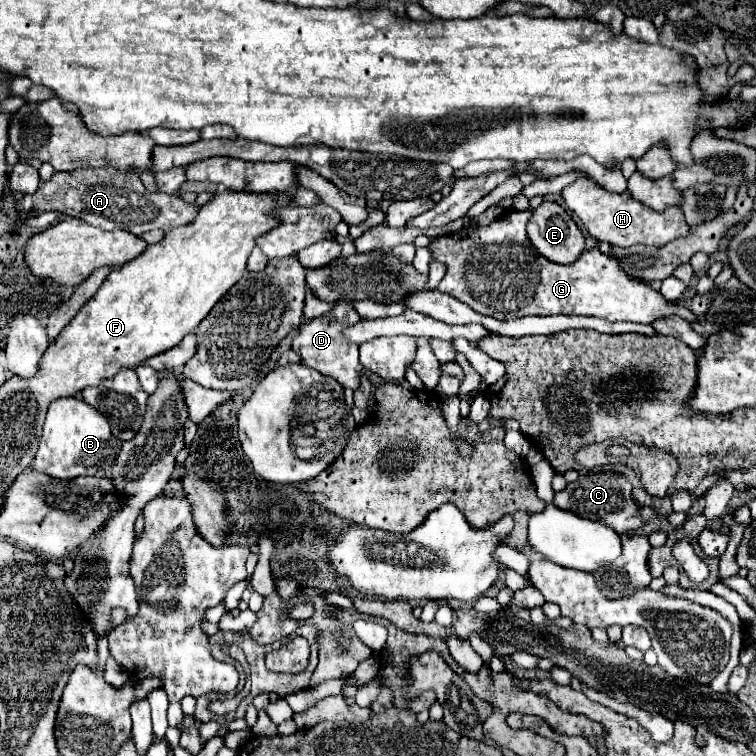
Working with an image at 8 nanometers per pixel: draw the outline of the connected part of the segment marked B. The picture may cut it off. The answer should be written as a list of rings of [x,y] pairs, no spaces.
[[[58,398],[50,404],[40,446],[32,468],[58,480],[74,480],[84,474],[102,476],[118,456],[120,440],[112,436],[108,420],[82,398]]]

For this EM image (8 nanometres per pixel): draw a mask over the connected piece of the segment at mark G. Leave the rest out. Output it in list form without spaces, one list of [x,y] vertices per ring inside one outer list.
[[[506,210],[502,218],[498,218],[494,224],[480,228],[480,226],[468,226],[460,230],[460,240],[434,240],[430,244],[430,250],[434,252],[434,260],[444,262],[448,266],[448,272],[444,280],[440,282],[438,290],[458,298],[460,302],[468,304],[474,312],[492,316],[496,320],[516,320],[522,316],[552,316],[552,314],[566,314],[566,316],[596,316],[596,318],[606,318],[610,322],[616,320],[628,320],[628,322],[642,322],[642,324],[652,324],[658,318],[664,316],[680,316],[688,322],[696,320],[690,308],[668,302],[658,290],[650,286],[650,282],[642,282],[630,274],[626,274],[616,260],[610,256],[602,254],[598,248],[586,250],[574,264],[560,266],[552,264],[550,260],[544,260],[532,248],[528,236],[526,236],[526,224],[530,220],[530,212],[516,212],[516,210]]]

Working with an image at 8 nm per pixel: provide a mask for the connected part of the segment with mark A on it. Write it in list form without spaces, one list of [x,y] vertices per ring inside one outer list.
[[[80,168],[72,172],[54,172],[50,180],[40,180],[40,186],[34,194],[24,194],[14,202],[18,214],[42,214],[42,212],[60,212],[64,216],[80,218],[92,226],[102,230],[124,228],[132,234],[144,234],[152,228],[162,228],[168,232],[170,228],[182,226],[190,222],[200,206],[194,202],[184,202],[176,194],[160,194],[148,192],[138,176],[120,176],[120,172],[112,172],[112,168]]]

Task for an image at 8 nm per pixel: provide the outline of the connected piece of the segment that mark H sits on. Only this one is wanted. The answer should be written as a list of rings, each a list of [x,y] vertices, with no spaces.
[[[576,178],[562,190],[562,198],[566,206],[584,222],[588,234],[598,242],[610,242],[614,246],[628,248],[632,244],[648,244],[648,246],[664,246],[680,236],[686,236],[690,226],[684,220],[684,212],[680,208],[668,208],[668,212],[656,212],[642,202],[634,200],[628,192],[612,194],[600,186],[596,186],[588,178]]]

